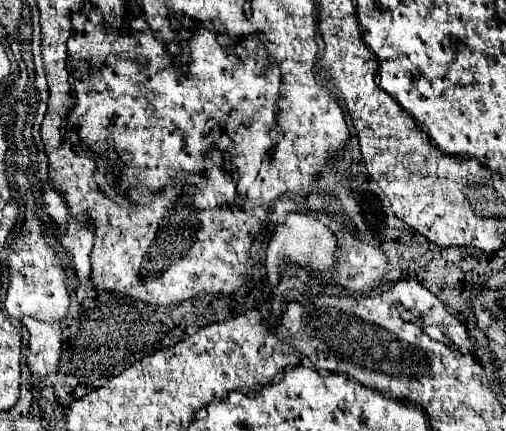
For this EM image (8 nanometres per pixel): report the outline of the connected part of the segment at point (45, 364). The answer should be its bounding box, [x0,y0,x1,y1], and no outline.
[22,317,62,375]

